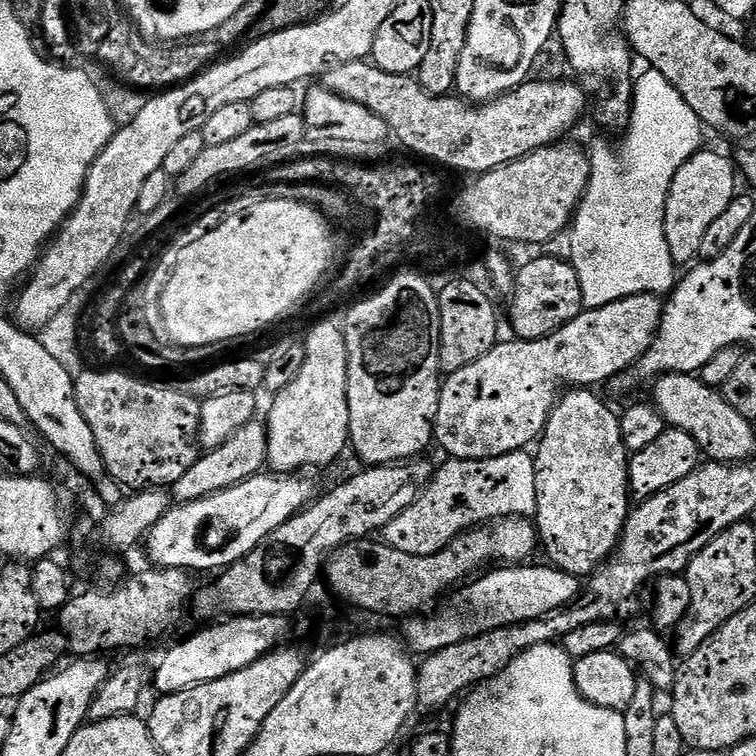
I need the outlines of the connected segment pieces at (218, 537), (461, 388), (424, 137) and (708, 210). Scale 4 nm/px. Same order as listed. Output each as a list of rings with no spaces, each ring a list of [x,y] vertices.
[[[261,474],[218,494],[176,504],[146,537],[148,556],[157,569],[182,568],[189,573],[223,570],[238,562],[278,526],[308,507],[318,489],[304,474]]]
[[[643,292],[580,312],[578,318],[566,322],[558,331],[540,340],[508,338],[505,344],[504,341],[496,343],[489,352],[482,354],[482,358],[478,358],[478,362],[462,366],[462,370],[451,373],[441,383],[434,425],[435,443],[440,443],[453,460],[492,459],[527,449],[543,433],[548,415],[552,413],[562,390],[607,385],[613,376],[627,372],[640,360],[660,329],[664,306],[665,301],[659,295]]]
[[[368,60],[342,62],[328,69],[322,77],[323,87],[334,94],[346,98],[350,102],[358,102],[358,106],[366,106],[378,118],[387,122],[391,135],[396,136],[412,152],[433,160],[436,164],[445,164],[448,168],[457,168],[460,172],[483,174],[500,168],[504,164],[514,162],[518,158],[528,156],[537,148],[555,145],[580,120],[584,111],[589,111],[590,100],[584,93],[585,85],[572,80],[536,80],[529,78],[514,90],[496,97],[495,100],[480,102],[473,106],[469,101],[456,94],[432,96],[420,85],[419,79],[405,74],[399,76],[373,66]]]
[[[707,150],[696,152],[675,172],[667,194],[663,233],[666,234],[671,258],[678,266],[689,265],[697,259],[702,235],[706,234],[707,227],[730,206],[730,202],[737,195],[736,176],[738,180],[733,161],[731,164],[726,157]]]

